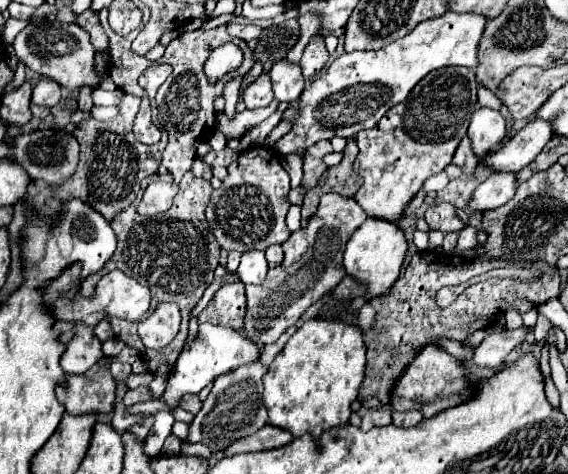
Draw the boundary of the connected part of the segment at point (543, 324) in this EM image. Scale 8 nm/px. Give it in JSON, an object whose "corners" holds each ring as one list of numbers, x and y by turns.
{"corners":[[538,313,537,322,534,326,535,341,543,344,545,336,552,326,552,323,544,315]]}

